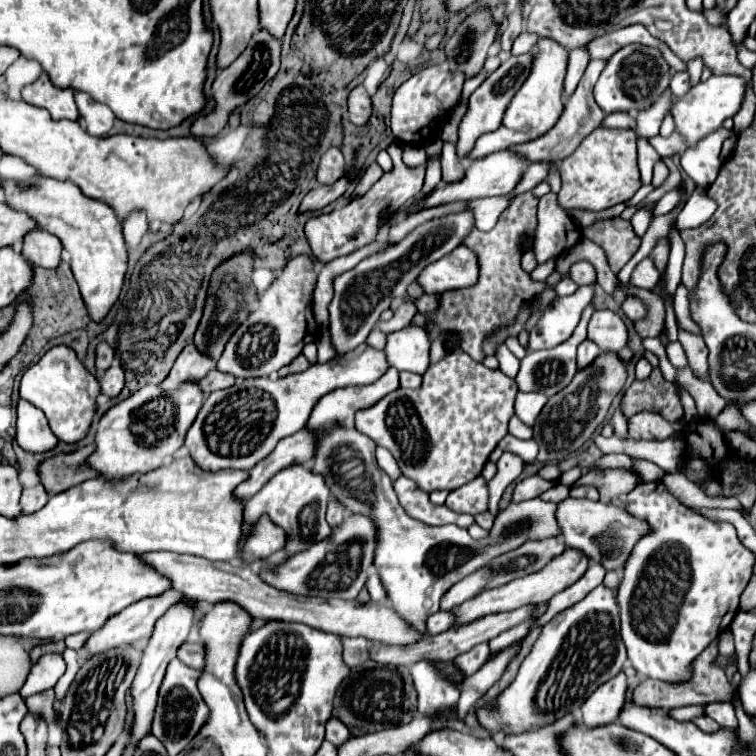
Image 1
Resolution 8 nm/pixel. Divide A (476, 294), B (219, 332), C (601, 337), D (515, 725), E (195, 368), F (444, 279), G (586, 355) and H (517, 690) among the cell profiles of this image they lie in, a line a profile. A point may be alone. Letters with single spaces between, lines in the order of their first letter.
A
B
C
D H
E
F
G

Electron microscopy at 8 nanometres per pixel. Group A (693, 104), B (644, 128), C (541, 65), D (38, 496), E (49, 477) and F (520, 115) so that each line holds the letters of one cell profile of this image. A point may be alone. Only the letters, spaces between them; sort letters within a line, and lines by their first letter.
A
B
C F
D
E

